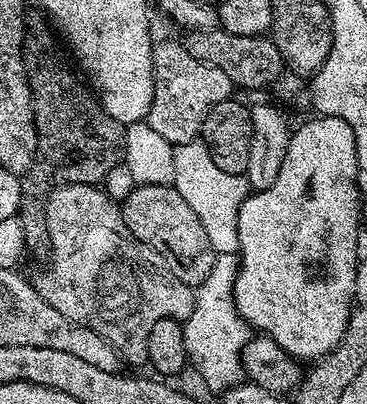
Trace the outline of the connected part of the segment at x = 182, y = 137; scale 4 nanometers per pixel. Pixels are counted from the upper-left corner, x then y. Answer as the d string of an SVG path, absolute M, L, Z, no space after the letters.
M163 40L160 44L158 41L152 47L151 53L153 54L153 70L155 71L155 93L153 94L153 102L149 106L146 124L153 126L153 130L157 130L157 134L161 134L161 138L165 138L165 142L169 142L173 146L200 139L203 123L209 110L213 110L213 106L217 106L217 102L232 99L231 79L221 70L217 70L217 66L209 66L205 62L193 58L193 54L189 54L186 43L180 41L179 44L175 40Z

